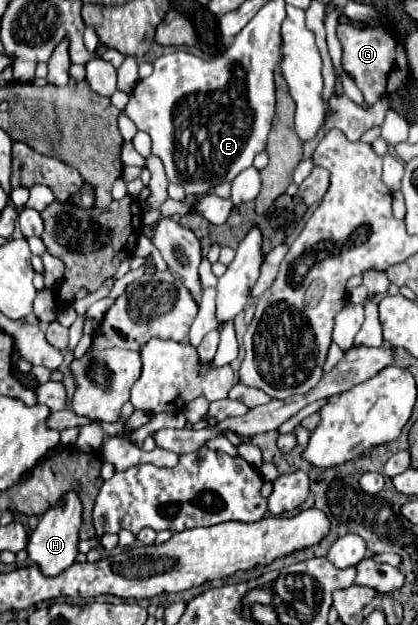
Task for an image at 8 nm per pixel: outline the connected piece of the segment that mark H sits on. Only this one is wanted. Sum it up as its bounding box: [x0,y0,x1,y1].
[28,491,82,577]

